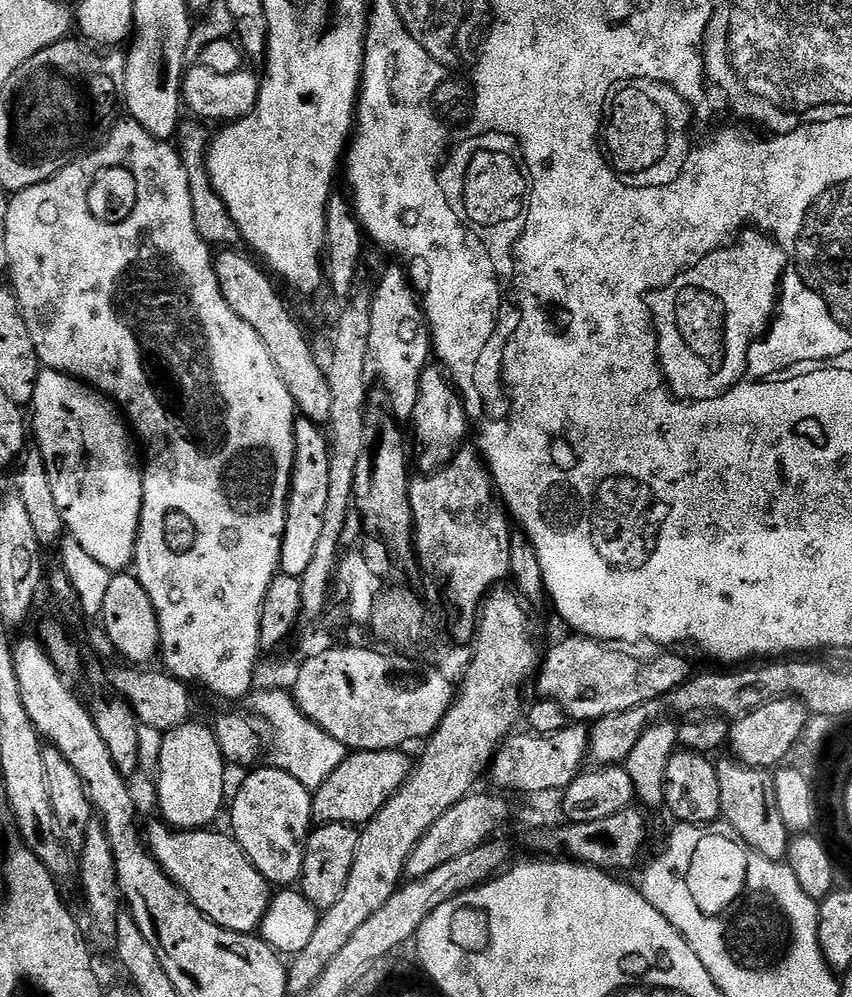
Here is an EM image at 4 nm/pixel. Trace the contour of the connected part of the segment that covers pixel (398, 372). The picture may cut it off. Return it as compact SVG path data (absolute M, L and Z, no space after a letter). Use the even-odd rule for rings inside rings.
M400 268L386 269L376 284L376 292L371 293L370 350L366 350L365 374L369 381L377 380L381 384L377 385L388 397L391 415L397 421L408 422L414 414L414 406L418 406L418 386L433 351L421 297L409 273Z

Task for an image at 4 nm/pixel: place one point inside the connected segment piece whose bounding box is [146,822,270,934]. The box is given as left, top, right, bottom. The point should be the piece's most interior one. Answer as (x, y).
(214, 872)

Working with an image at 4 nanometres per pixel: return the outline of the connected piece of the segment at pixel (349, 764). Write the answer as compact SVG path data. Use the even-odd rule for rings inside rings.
M391 748L377 752L349 751L341 765L315 789L312 798L312 818L317 825L368 824L386 806L386 802L408 781L414 764L408 761L407 751Z

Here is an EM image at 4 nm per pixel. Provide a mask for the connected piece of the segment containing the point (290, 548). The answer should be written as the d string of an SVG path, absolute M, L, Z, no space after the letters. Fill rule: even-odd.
M297 417L295 422L295 466L292 489L288 494L286 530L283 532L280 572L299 576L306 572L322 531L329 493L329 443L325 431L312 420Z

